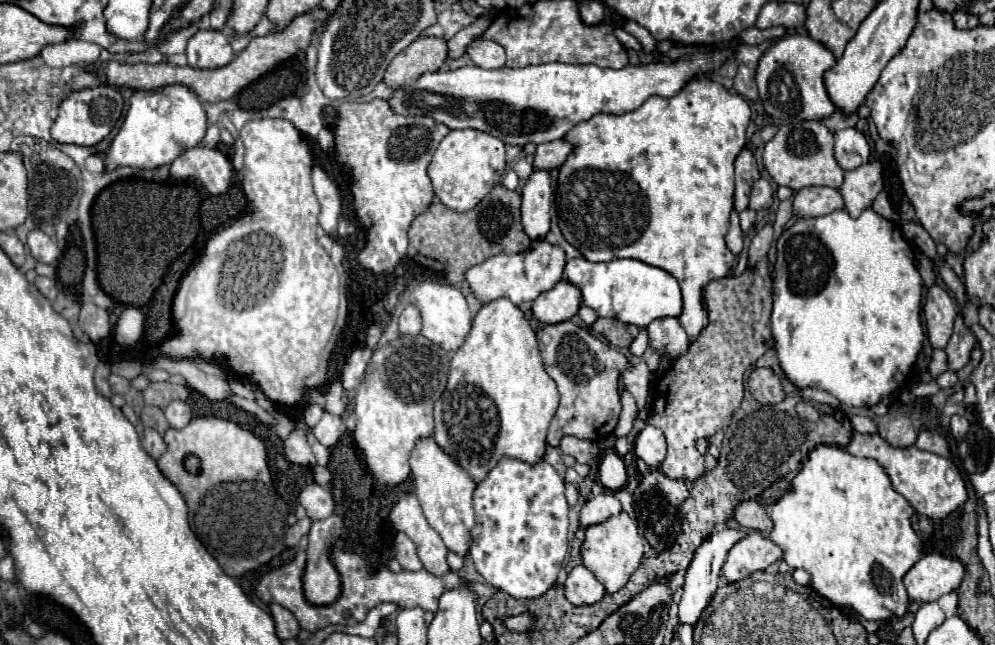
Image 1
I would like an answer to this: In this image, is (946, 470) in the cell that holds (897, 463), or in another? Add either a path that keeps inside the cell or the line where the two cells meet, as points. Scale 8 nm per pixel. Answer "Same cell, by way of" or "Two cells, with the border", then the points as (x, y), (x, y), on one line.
Same cell, by way of (921, 482)

